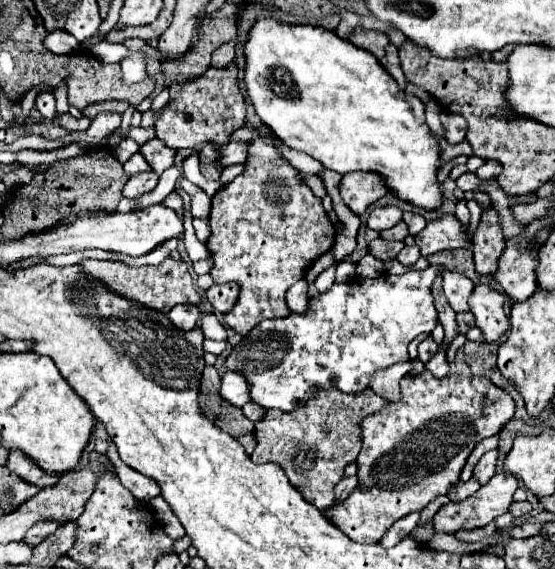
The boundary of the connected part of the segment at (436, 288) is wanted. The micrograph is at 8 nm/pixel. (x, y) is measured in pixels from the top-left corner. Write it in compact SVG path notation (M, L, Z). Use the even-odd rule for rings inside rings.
M436 277L436 285L432 285L432 295L434 295L434 305L438 311L438 321L442 323L446 337L444 337L444 345L452 345L452 341L460 335L460 327L456 323L456 313L452 311L452 307L448 305L448 301L444 301L444 293L442 293L442 277Z

